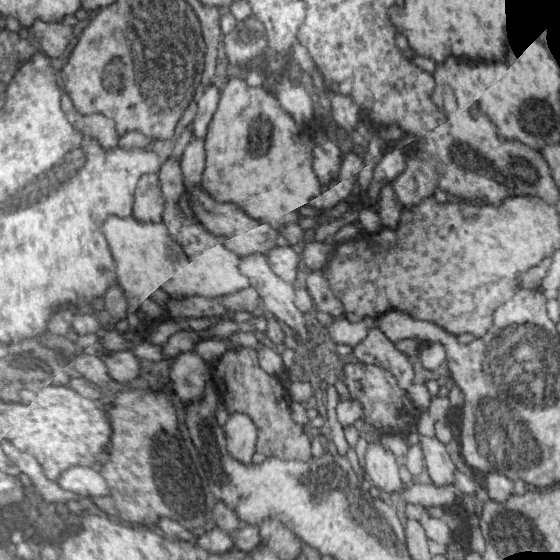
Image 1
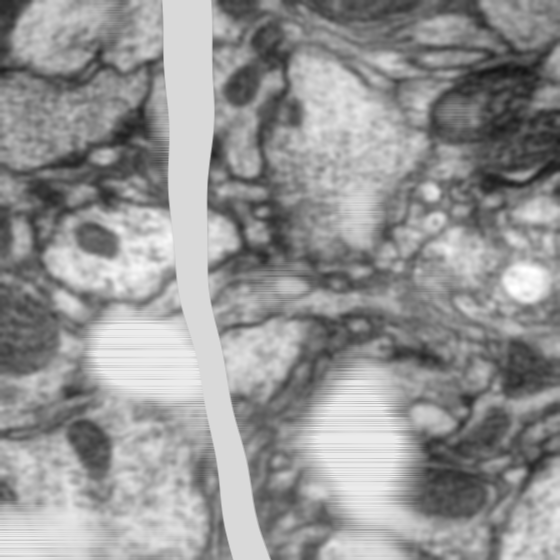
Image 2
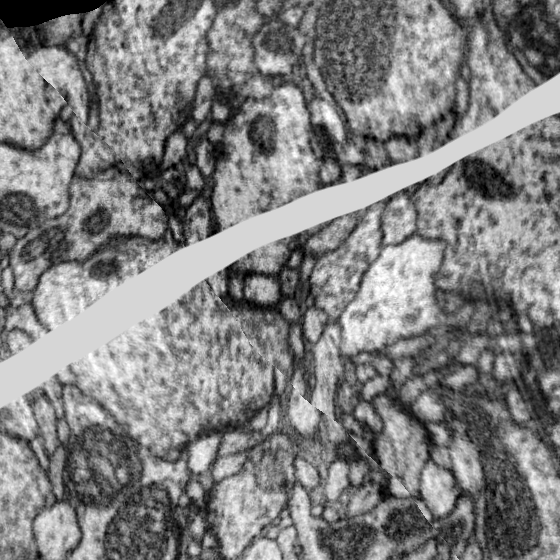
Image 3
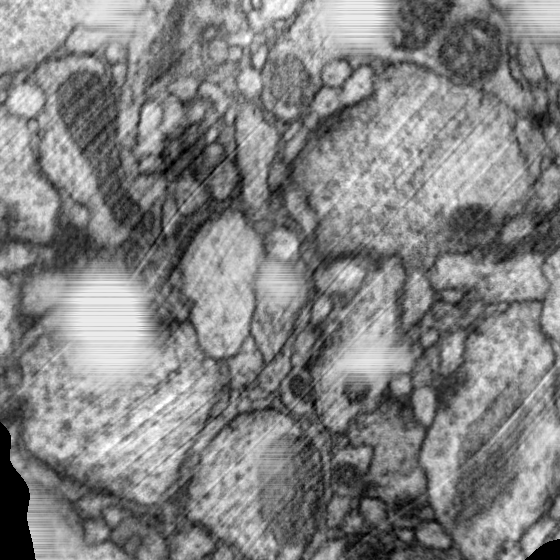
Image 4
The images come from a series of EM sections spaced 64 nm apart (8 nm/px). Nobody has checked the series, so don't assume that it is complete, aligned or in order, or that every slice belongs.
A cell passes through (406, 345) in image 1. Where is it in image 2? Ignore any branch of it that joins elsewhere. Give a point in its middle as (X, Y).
(415, 213)

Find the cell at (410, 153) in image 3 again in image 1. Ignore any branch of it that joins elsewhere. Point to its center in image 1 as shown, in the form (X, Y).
(131, 139)

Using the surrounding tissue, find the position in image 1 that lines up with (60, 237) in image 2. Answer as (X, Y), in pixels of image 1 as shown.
(252, 95)

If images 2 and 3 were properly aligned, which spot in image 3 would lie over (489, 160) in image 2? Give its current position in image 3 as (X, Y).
(159, 512)

